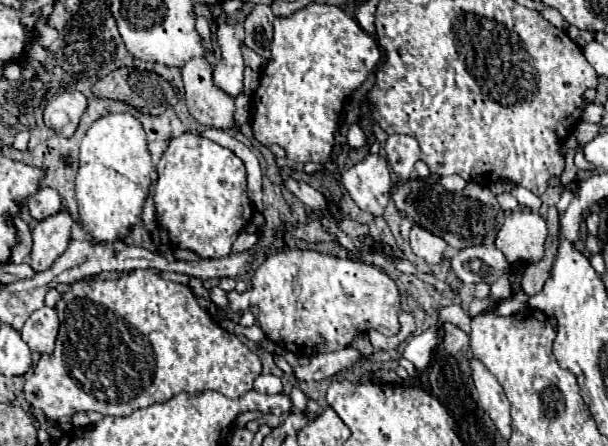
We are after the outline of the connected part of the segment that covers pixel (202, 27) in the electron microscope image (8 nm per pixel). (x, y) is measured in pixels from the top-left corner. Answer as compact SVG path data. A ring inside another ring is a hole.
M197 16L196 29L199 35L206 41L206 47L210 50L212 48L211 43L211 29L210 23L203 17Z

